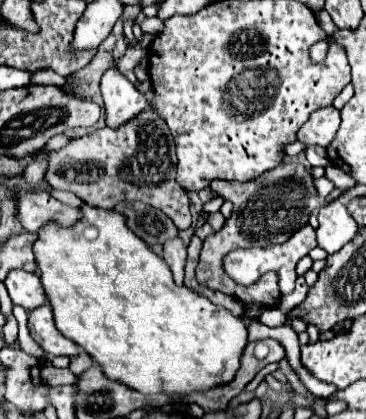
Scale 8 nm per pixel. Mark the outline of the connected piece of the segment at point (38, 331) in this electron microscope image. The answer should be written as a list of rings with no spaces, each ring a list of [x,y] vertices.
[[[37,307],[35,311],[29,313],[29,331],[31,337],[41,345],[41,349],[49,355],[63,355],[63,357],[77,357],[81,351],[71,343],[71,339],[59,335],[55,323],[53,323],[53,313],[51,307]]]

